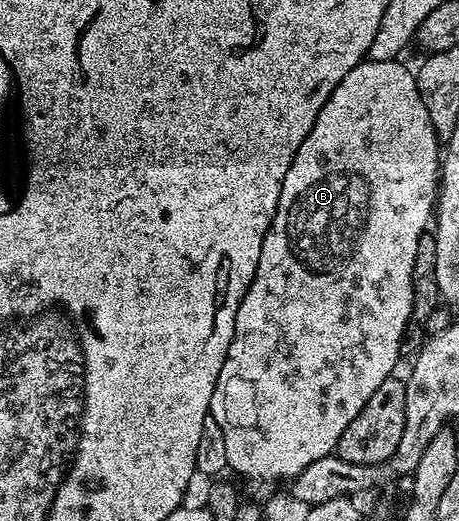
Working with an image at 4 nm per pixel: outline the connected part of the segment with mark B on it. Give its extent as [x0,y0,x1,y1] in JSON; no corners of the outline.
[209,75,443,482]

